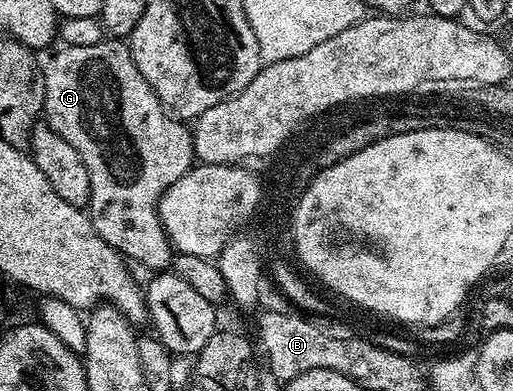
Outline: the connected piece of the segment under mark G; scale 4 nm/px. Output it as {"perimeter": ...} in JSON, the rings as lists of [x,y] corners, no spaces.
{"perimeter":[[[105,40],[98,44],[90,44],[90,48],[74,48],[73,46],[60,48],[60,51],[44,66],[44,113],[42,118],[51,130],[58,132],[58,136],[62,136],[62,140],[66,140],[72,145],[74,152],[78,152],[78,156],[82,156],[82,164],[86,164],[86,172],[90,172],[90,200],[86,210],[98,236],[102,236],[102,240],[106,240],[106,244],[110,244],[110,248],[114,248],[118,253],[124,255],[129,263],[137,262],[138,265],[145,266],[148,272],[167,271],[172,265],[174,251],[168,233],[164,231],[164,225],[160,222],[160,198],[170,188],[170,184],[174,184],[174,180],[178,180],[187,170],[192,169],[196,158],[196,149],[192,143],[191,129],[181,119],[169,113],[166,107],[160,103],[159,96],[153,92],[150,84],[146,84],[142,72],[138,72],[132,59],[131,49],[120,40]]]}

